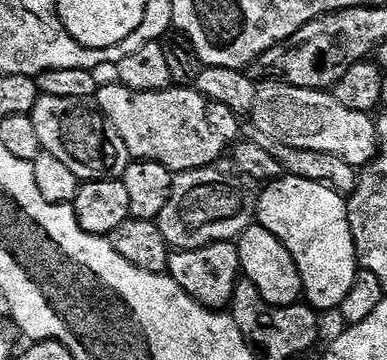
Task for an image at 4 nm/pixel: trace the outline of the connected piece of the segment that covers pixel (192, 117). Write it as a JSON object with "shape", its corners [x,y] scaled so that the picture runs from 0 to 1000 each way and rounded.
{"shape":[[[313,231],[256,239],[240,289],[313,372],[341,439],[406,450],[447,483],[556,461],[623,378],[620,325],[592,294],[530,275],[494,239],[444,239],[413,256],[357,256]]]}

